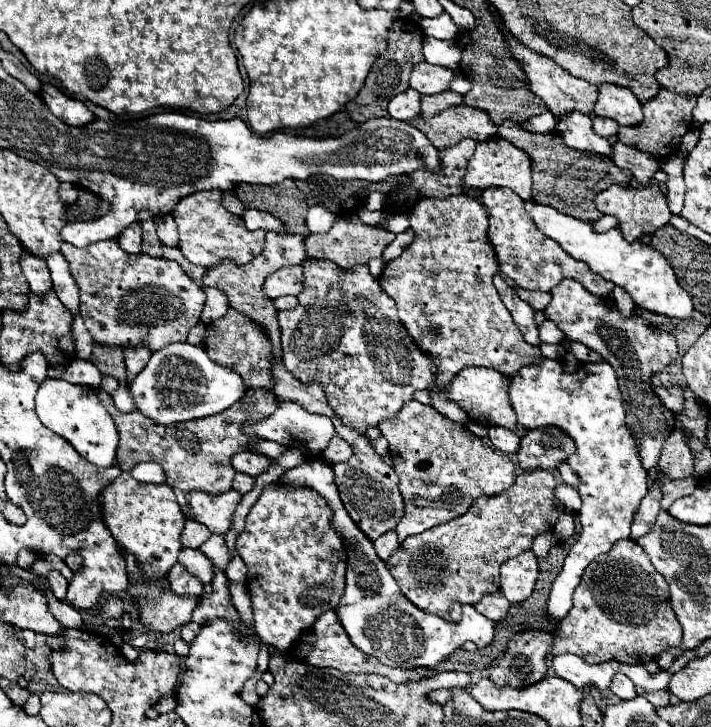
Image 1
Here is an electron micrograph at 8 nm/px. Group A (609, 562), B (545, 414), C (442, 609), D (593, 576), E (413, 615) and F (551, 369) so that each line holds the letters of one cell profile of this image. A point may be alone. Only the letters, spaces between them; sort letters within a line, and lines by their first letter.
A D
B F
C
E

